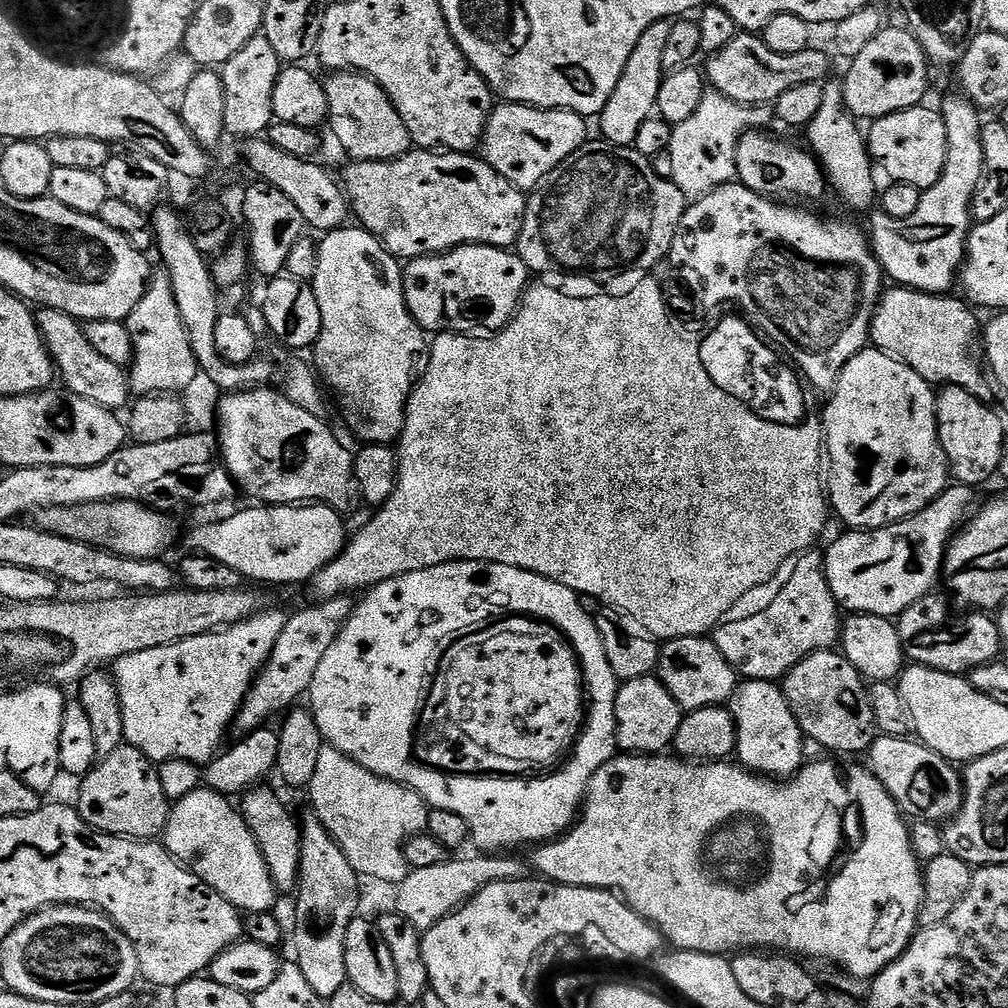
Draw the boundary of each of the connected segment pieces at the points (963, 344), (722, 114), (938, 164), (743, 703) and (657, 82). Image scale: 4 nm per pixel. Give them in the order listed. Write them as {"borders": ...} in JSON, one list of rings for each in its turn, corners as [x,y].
{"borders":[[[[903,286],[889,287],[881,295],[872,318],[871,343],[890,358],[910,366],[910,370],[933,386],[961,388],[979,400],[991,401],[993,381],[986,375],[985,365],[981,361],[980,365],[972,353],[972,343],[975,340],[977,343],[982,324],[976,321],[977,313],[963,299],[955,300],[954,297],[917,292]]],[[[705,91],[698,110],[694,110],[694,114],[686,122],[675,125],[672,130],[672,141],[666,155],[670,158],[671,165],[674,166],[672,181],[678,186],[678,190],[682,190],[682,194],[689,201],[695,202],[710,195],[711,192],[718,191],[718,189],[733,183],[737,179],[736,147],[738,142],[750,130],[767,129],[769,127],[768,123],[773,123],[773,120],[774,112],[771,107],[739,104],[730,98],[726,98],[721,92]]],[[[929,106],[907,108],[884,116],[867,129],[868,155],[897,184],[909,184],[918,189],[933,188],[940,181],[946,166],[948,143],[946,122],[939,111]]],[[[744,680],[736,689],[730,711],[736,722],[735,755],[740,756],[739,763],[748,771],[765,778],[791,778],[804,767],[806,737],[779,683],[771,680]]],[[[659,20],[642,34],[638,40],[638,46],[634,46],[634,54],[630,54],[630,62],[626,64],[626,70],[610,96],[610,102],[606,104],[603,112],[598,117],[600,128],[609,145],[617,148],[627,148],[635,145],[638,132],[642,130],[642,124],[653,119],[656,112],[656,99],[658,90],[662,86],[666,69],[664,66],[664,55],[666,44],[670,42],[672,20]]]]}

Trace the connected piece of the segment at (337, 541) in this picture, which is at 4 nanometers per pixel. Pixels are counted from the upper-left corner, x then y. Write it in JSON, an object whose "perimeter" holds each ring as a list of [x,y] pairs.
{"perimeter":[[[305,502],[299,506],[256,506],[236,512],[217,524],[204,524],[192,536],[197,553],[226,562],[230,570],[238,570],[245,581],[261,580],[264,584],[304,584],[311,581],[327,564],[337,560],[346,547],[344,520],[335,507],[319,502]]]}

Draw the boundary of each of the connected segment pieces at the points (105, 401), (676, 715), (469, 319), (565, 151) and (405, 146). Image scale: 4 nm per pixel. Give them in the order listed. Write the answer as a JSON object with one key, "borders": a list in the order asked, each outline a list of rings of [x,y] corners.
{"borders":[[[[47,306],[39,309],[36,325],[44,339],[44,345],[52,355],[52,363],[58,373],[58,380],[65,384],[67,391],[78,398],[86,398],[90,402],[98,402],[98,406],[106,406],[106,410],[119,413],[120,408],[127,409],[134,393],[129,384],[129,373],[114,362],[98,354],[94,346],[90,346],[90,338],[86,338],[84,324],[62,310],[54,310]]],[[[659,679],[629,680],[619,685],[616,694],[616,738],[625,753],[667,753],[673,747],[681,719],[682,709]]],[[[464,244],[439,256],[419,256],[404,268],[406,306],[428,334],[449,330],[468,334],[472,324],[485,324],[495,334],[511,323],[529,287],[530,273],[520,255],[485,244]]],[[[500,102],[493,107],[492,117],[484,127],[482,158],[514,187],[521,190],[536,190],[561,165],[585,147],[584,124],[585,117],[579,116],[576,112],[530,108],[526,104]]],[[[355,70],[337,72],[323,81],[324,93],[328,99],[327,123],[332,124],[332,132],[344,152],[353,161],[358,160],[398,160],[413,147],[412,135],[406,122],[398,114],[381,88],[368,76]]]]}

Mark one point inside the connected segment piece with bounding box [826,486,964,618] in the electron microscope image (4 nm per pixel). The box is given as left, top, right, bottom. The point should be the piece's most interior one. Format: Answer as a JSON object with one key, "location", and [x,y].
{"location":[882,572]}

